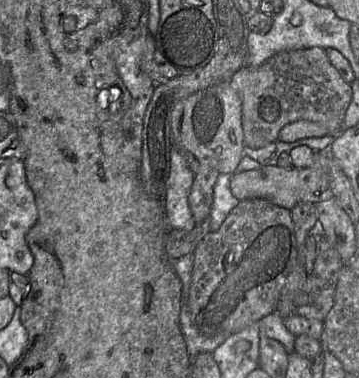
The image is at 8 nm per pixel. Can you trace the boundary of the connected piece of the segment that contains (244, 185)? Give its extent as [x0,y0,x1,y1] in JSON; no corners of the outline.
[230,151,333,210]

